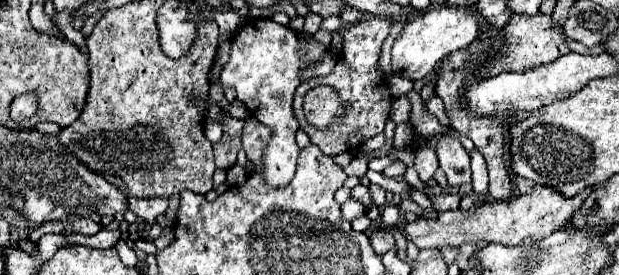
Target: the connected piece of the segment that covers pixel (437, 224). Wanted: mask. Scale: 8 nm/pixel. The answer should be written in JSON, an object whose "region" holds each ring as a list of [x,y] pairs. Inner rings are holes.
{"region":[[[534,185],[534,189],[528,195],[512,195],[510,199],[498,201],[498,203],[484,203],[478,207],[472,207],[470,211],[446,211],[440,213],[438,219],[418,219],[416,223],[406,223],[404,229],[414,241],[418,249],[424,247],[462,247],[464,243],[502,243],[502,245],[518,245],[522,239],[532,235],[550,235],[550,231],[556,231],[566,225],[570,215],[574,215],[584,199],[594,191],[594,187],[586,187],[574,197],[564,197],[560,191],[544,185]]]}

